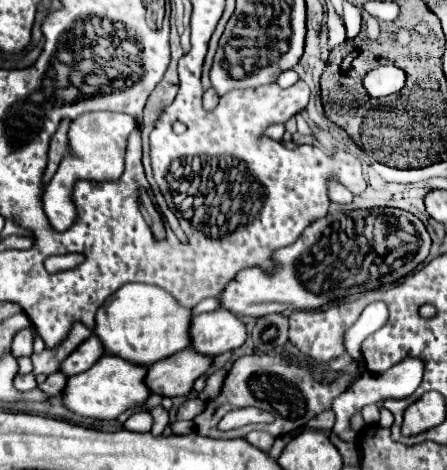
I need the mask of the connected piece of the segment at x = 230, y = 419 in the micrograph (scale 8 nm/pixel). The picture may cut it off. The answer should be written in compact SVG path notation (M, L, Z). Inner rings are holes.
M238 408L228 412L222 420L220 420L220 430L232 430L232 428L240 428L246 424L260 424L260 422L272 422L272 416L268 416L268 412L260 410L260 408Z

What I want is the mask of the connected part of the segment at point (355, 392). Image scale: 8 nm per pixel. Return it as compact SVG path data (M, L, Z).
M404 358L400 364L392 366L388 372L384 374L372 374L372 372L364 372L362 378L358 378L350 388L346 388L332 404L332 410L336 412L336 424L334 424L334 434L338 438L342 438L344 442L354 442L356 440L356 432L350 428L350 416L360 412L362 406L366 404L376 404L382 402L386 398L406 398L410 396L422 382L422 372L424 372L424 364L420 358Z

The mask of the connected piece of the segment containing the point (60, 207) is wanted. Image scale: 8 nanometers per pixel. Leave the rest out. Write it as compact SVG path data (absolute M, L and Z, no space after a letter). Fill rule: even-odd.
M88 112L78 116L70 124L70 156L62 158L56 174L52 176L44 192L44 212L56 230L68 230L78 218L78 210L72 200L72 188L78 180L115 181L122 176L126 138L134 128L136 122L132 120L132 116L118 112Z

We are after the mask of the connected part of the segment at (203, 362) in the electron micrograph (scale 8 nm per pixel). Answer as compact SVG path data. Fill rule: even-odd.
M186 348L184 352L176 352L176 356L168 356L168 360L158 360L148 368L144 378L146 388L158 396L188 396L196 378L200 378L212 358Z

